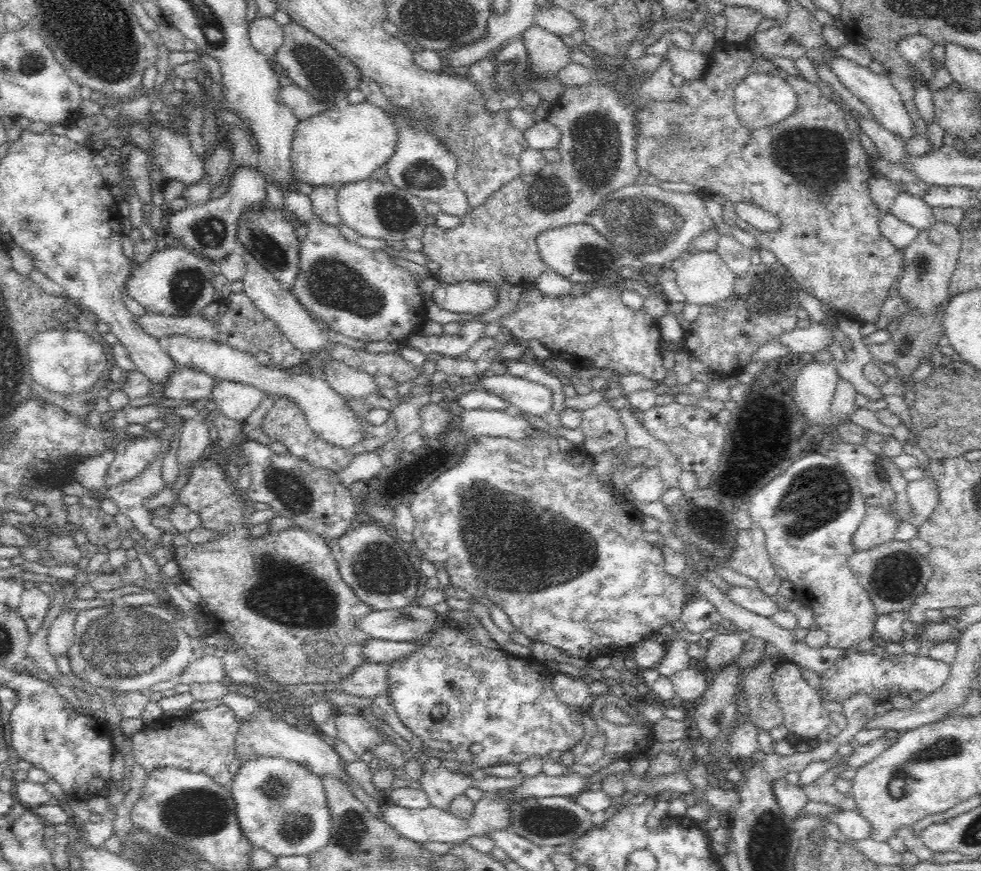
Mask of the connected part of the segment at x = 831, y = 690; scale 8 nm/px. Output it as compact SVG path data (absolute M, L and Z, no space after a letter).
M845 652L826 672L820 675L821 687L819 690L820 698L828 700L828 702L839 702L843 704L844 700L848 700L852 694L866 694L876 695L880 690L889 690L892 695L897 692L912 693L914 690L919 690L922 695L928 695L935 690L938 690L947 680L951 673L951 665L945 662L940 662L930 658L929 656L914 656L903 653L902 655L891 655L888 658L879 656L873 653L857 653Z

